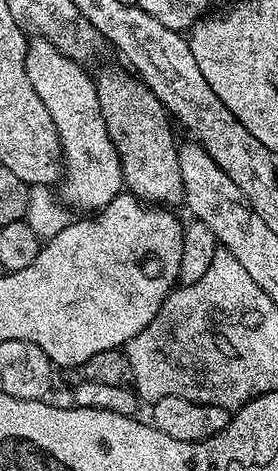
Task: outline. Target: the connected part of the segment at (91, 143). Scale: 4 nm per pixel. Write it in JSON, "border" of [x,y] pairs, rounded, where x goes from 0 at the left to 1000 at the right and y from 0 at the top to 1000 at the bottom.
{"border":[[[140,79],[119,81],[101,96],[101,110],[94,113],[94,155],[108,163],[108,180],[122,180],[122,197],[137,197],[137,206],[151,206],[151,223],[165,223],[165,231],[180,231],[180,248],[201,268],[201,280],[216,293],[212,318],[223,323],[223,378],[209,389],[209,414],[223,425],[230,439],[266,444],[277,439],[288,452],[342,452],[360,442],[396,435],[396,427],[410,427],[410,418],[424,418],[450,403],[446,369],[439,367],[439,342],[424,333],[424,325],[410,316],[410,299],[396,291],[396,282],[381,270],[381,257],[367,248],[367,231],[353,223],[353,197],[345,195],[345,180],[335,161],[313,159],[302,153],[306,144],[284,134],[270,134],[252,121],[237,121],[219,108],[198,100],[173,83],[147,83]]]}

